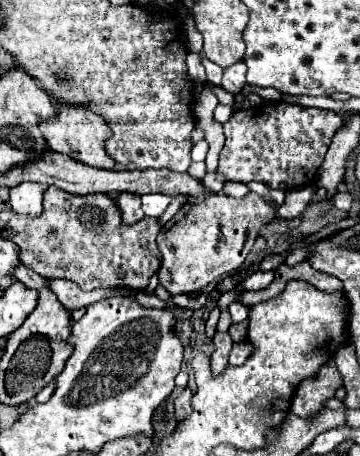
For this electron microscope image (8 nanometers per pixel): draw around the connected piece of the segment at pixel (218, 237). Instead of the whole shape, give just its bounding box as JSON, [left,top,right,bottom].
[156,192,278,296]

